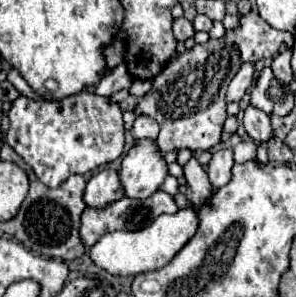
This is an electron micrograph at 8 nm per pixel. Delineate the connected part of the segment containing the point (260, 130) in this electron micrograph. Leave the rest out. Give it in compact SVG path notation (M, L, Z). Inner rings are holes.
M255 106L245 108L243 126L245 126L245 132L259 144L265 144L273 136L271 118L263 110L257 110Z

